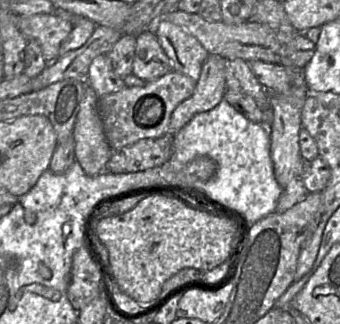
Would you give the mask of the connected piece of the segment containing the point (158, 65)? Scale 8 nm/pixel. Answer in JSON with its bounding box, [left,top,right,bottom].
[132,30,173,82]

